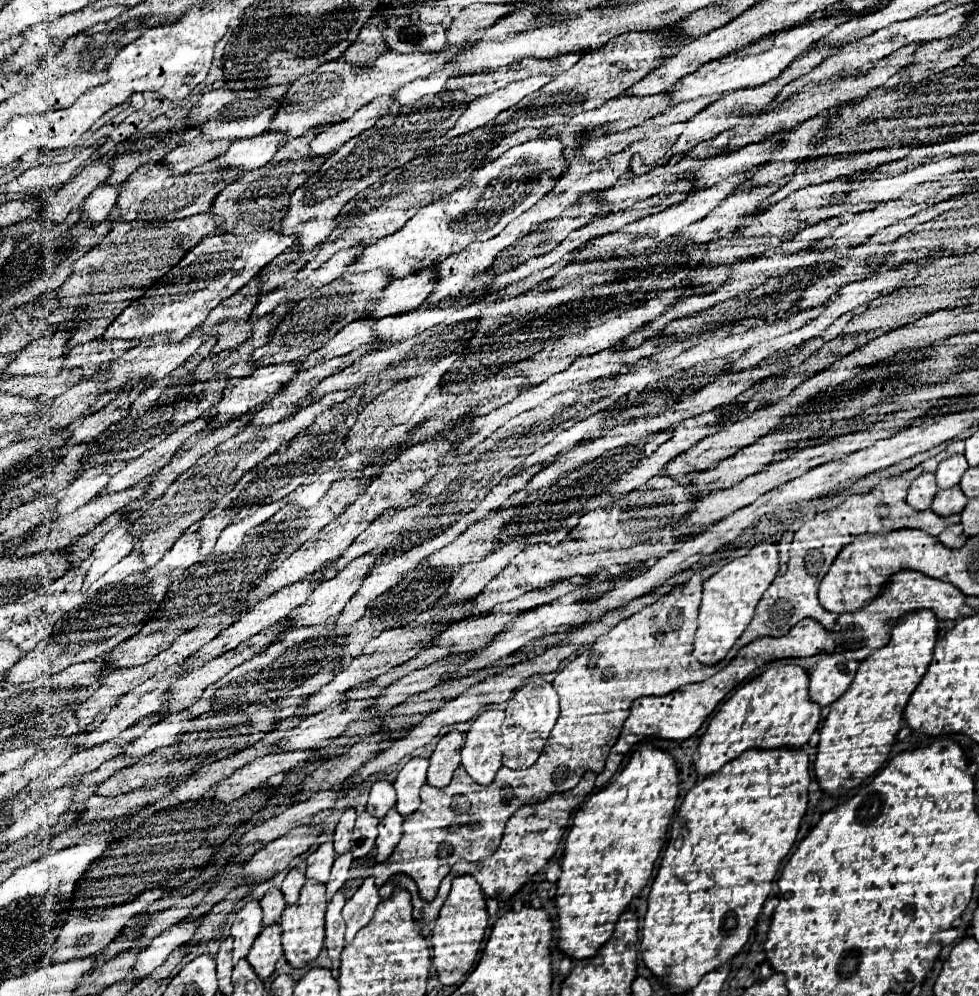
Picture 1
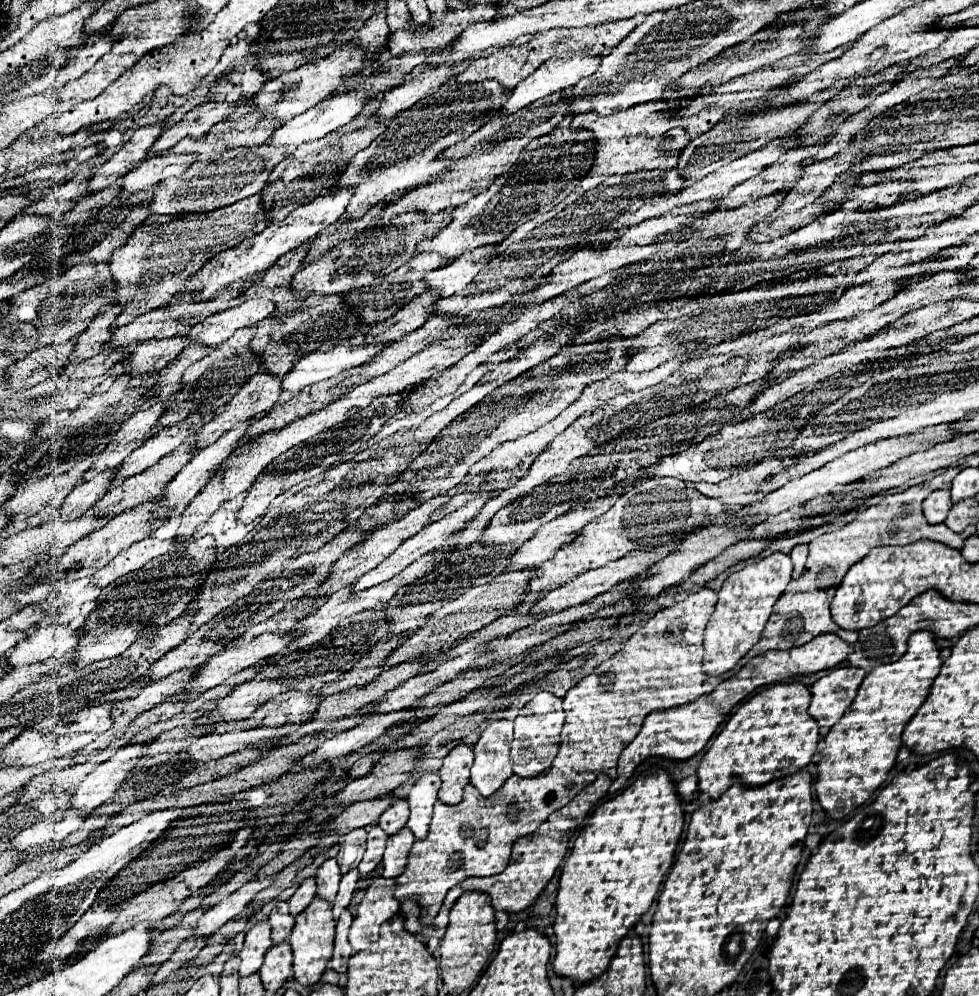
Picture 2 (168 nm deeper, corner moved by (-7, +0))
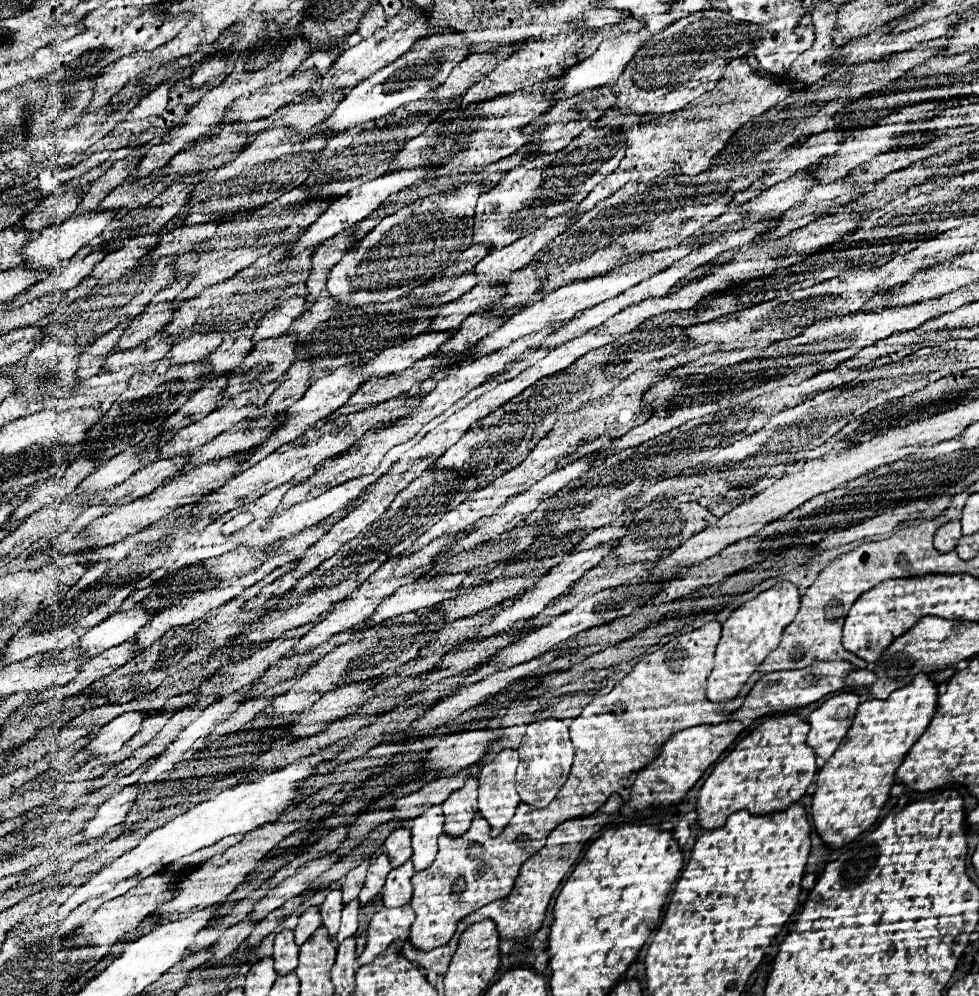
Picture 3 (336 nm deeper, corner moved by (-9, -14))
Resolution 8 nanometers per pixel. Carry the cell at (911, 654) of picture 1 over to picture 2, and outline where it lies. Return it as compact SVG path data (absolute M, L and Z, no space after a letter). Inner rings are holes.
M917 632L911 634L909 650L901 660L877 666L865 676L853 704L825 736L825 748L817 766L815 794L829 818L847 818L887 780L887 774L893 768L901 748L901 734L929 696L939 670L941 658L933 634Z

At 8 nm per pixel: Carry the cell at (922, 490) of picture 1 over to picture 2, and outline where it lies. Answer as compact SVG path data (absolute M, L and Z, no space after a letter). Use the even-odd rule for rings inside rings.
M935 490L923 502L923 514L929 524L943 524L947 518L947 510L951 510L951 494L949 490Z

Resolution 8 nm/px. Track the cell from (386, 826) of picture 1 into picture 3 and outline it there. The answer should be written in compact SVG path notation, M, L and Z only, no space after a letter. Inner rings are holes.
M407 860L405 864L393 868L387 876L387 882L383 886L383 904L385 906L401 906L411 900L413 886L411 886L411 876L415 874L413 862Z

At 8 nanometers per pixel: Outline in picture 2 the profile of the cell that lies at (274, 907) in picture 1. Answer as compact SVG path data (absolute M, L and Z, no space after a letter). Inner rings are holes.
M279 902L277 910L269 916L269 924L271 924L271 940L273 944L285 942L291 934L291 928L295 924L295 918L287 912L287 904Z

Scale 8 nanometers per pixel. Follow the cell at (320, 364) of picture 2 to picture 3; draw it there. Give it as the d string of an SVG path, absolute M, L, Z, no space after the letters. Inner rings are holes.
M425 332L425 334L419 334L419 336L411 338L411 340L405 340L399 346L391 346L391 348L381 350L375 358L371 358L359 370L367 378L401 372L401 370L409 368L413 362L437 352L439 346L447 340L447 336L449 336L449 332Z

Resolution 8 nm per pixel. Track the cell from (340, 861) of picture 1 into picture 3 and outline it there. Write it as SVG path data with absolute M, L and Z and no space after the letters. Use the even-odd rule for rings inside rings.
M351 900L349 904L345 904L343 916L341 916L341 928L335 936L337 942L341 942L357 932L357 912L359 912L359 900Z

